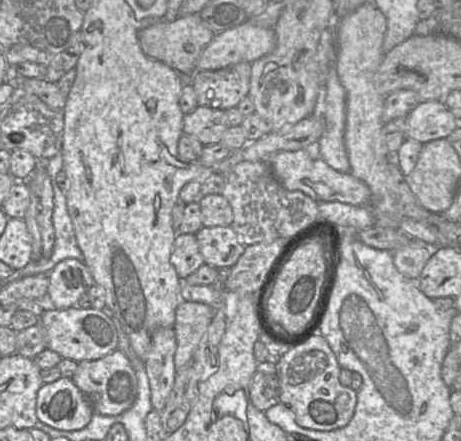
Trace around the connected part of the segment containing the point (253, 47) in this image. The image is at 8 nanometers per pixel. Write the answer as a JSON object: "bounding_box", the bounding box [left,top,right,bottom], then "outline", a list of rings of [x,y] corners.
{"bounding_box":[196,19,276,71],"outline":[[[248,19],[214,34],[196,63],[196,71],[217,70],[242,61],[250,62],[269,54],[276,47],[273,28],[263,28]]]}

